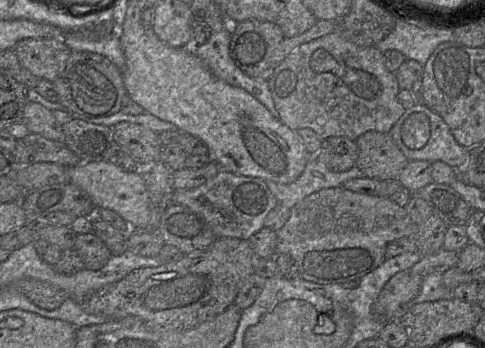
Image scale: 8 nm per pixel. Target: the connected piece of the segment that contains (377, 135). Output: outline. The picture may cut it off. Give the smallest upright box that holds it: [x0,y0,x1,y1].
[355,131,409,180]

